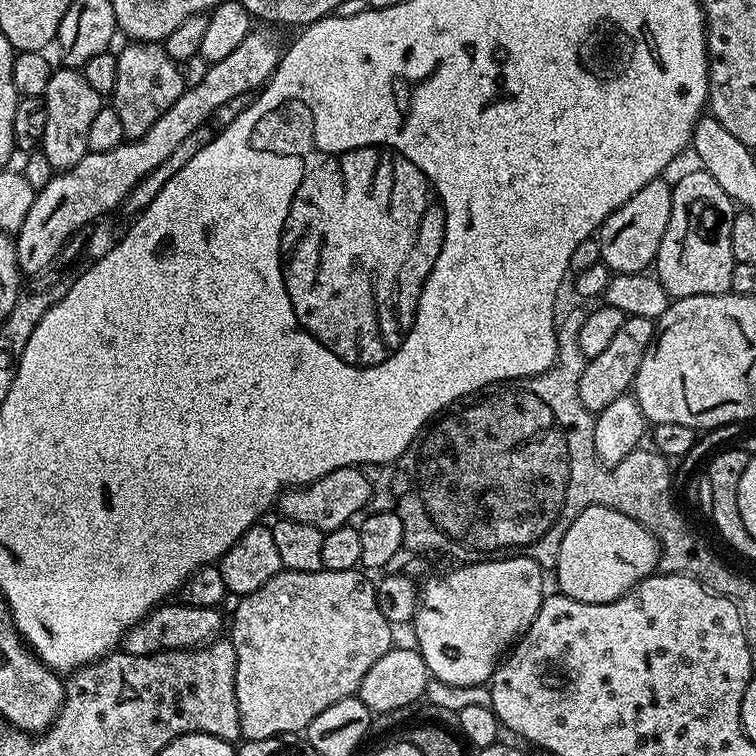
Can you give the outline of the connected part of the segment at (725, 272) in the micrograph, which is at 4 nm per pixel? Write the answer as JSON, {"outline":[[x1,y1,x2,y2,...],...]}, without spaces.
{"outline":[[703,170,688,172,680,181,672,184,672,205,670,222,666,222,666,234,662,234,662,246,654,261,654,275,672,298,690,298,691,296,722,296,732,291,732,275,737,264,734,250,730,250,730,226,738,211,737,205]]}

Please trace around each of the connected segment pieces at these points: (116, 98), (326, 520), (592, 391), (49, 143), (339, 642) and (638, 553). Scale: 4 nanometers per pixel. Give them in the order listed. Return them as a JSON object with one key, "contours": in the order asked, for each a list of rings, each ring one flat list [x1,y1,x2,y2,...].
{"contours":[[[128,42,124,49,116,52,118,82,110,97,110,107,122,121,122,130,129,141,142,138,154,122,177,102,184,92,184,79,177,61,166,54,160,42]],[[359,467,343,468,326,474,313,484,302,484,281,491,278,497,278,509,280,508,279,515,283,519,306,522,325,533,351,525,369,507,371,499,372,484,368,481,367,471]],[[637,316,627,317,622,330,614,334,610,346,606,346,602,354,591,357,585,363,582,378,578,378,578,396,582,398,582,404,588,412,595,414,602,411,606,406,610,406,610,402,614,402,614,398,629,391,632,381,638,374,638,366,642,366,644,352,652,345,657,331,657,325,653,321]],[[65,66,53,71,43,98,46,102,46,134,42,150,53,170,57,173,65,172,78,165,89,152,86,134,90,134,90,125,94,123,102,106,102,98,98,90,93,90,90,82,86,82,83,71]],[[342,570,341,572,290,572,280,571,277,576,270,578,266,586,258,586,254,594,246,594,235,601,236,609,230,612,230,639,236,651,236,677,234,678,234,690,238,702,238,722,240,734,244,740,265,740,271,736,287,736,303,733,326,710,326,706,334,706,334,702,342,702,342,698,356,696,360,691,362,678,366,678,370,666,382,658,394,647,392,640,393,625,382,618,382,610,378,610,378,598,376,597,376,585,370,579,367,580,365,573,360,570]],[[592,504,586,510,582,510,578,518,574,518,574,522,571,522,565,536,560,540,560,546,556,549,554,557,556,580,560,583,559,591,578,602,591,604,614,602,619,596,625,596,639,580,653,575,657,571,659,558,660,544,650,529,644,528,634,518,618,510]]]}

